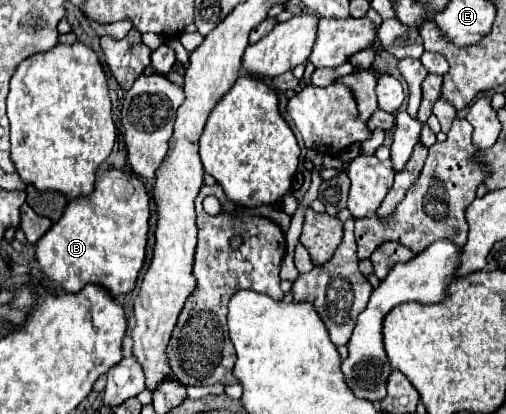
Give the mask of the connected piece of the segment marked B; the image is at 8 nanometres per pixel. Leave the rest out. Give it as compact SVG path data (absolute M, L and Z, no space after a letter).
M105 170L97 182L95 192L89 198L71 200L63 212L63 216L45 232L45 236L37 242L37 262L45 276L59 284L65 292L79 292L87 284L101 284L107 288L111 296L127 294L135 288L137 274L145 262L147 248L147 232L151 218L151 198L141 182L141 178L125 174L121 170Z

